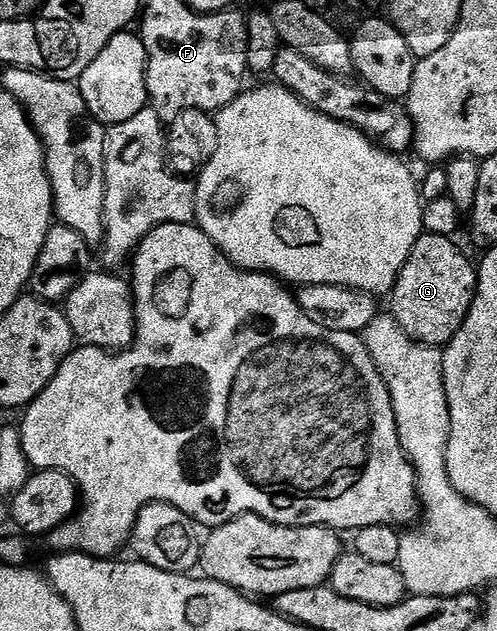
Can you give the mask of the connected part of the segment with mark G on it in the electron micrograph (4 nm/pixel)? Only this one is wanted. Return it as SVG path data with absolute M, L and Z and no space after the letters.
M422 233L411 249L390 294L393 309L390 311L391 316L406 330L423 329L421 336L428 341L438 341L442 329L459 329L476 294L479 277L477 268L456 243L453 238Z

